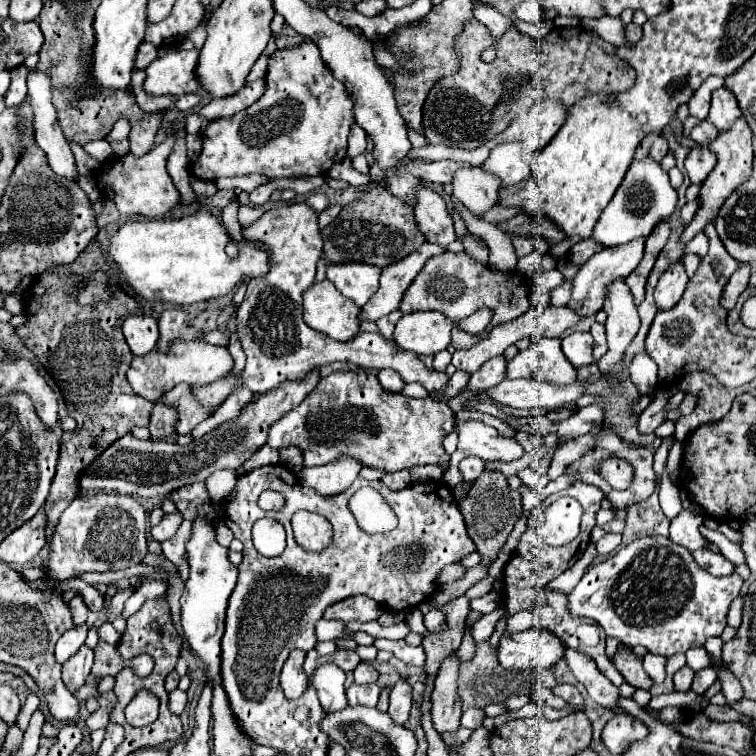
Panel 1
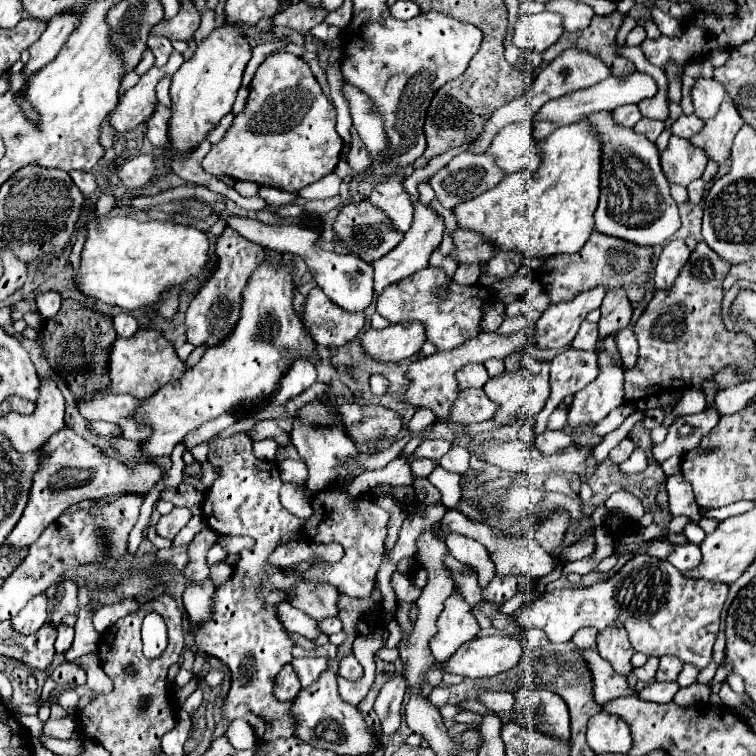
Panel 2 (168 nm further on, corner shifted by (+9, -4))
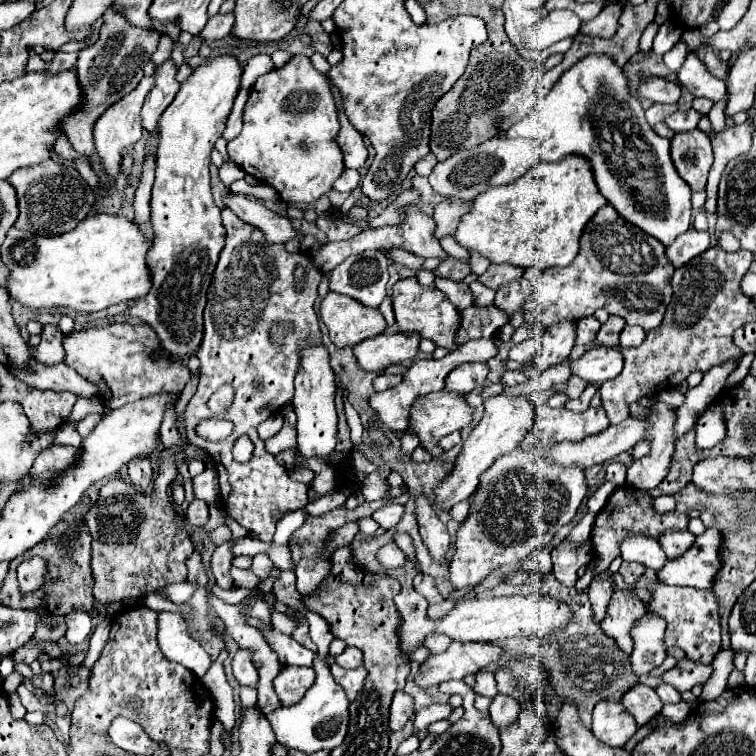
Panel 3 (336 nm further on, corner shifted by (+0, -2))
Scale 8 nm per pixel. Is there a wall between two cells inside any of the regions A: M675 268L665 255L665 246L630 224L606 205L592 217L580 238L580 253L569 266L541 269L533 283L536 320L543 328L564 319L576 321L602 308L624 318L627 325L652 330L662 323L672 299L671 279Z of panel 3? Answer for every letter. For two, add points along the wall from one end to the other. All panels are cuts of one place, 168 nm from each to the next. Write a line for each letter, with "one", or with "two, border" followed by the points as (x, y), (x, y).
A: one

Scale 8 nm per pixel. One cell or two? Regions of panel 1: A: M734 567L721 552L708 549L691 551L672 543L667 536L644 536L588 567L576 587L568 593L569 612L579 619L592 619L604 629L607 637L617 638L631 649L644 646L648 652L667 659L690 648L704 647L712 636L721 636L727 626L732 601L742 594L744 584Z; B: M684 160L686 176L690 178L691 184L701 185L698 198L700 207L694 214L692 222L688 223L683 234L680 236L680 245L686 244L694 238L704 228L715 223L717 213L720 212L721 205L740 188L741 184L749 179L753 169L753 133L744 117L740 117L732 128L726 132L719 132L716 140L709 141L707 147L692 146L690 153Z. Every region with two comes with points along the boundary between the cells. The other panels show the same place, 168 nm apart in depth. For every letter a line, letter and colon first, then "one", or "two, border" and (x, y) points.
A: two, border (691, 551), (692, 558), (713, 575), (719, 577), (734, 573)
B: two, border (706, 147), (715, 155), (716, 161), (714, 167), (700, 184)

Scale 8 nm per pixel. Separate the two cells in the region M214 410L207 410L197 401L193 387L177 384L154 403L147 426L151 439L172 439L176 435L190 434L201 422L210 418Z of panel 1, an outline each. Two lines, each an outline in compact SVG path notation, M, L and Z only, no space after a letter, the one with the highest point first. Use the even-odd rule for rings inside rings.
M186 383L177 384L172 390L165 392L160 400L177 408L177 413L179 413L179 422L176 425L177 435L191 435L201 422L214 413L214 410L207 410L197 401L193 387Z
M159 400L154 403L151 411L150 422L147 426L151 439L172 439L177 435L176 425L179 422L179 413L176 406L165 404Z

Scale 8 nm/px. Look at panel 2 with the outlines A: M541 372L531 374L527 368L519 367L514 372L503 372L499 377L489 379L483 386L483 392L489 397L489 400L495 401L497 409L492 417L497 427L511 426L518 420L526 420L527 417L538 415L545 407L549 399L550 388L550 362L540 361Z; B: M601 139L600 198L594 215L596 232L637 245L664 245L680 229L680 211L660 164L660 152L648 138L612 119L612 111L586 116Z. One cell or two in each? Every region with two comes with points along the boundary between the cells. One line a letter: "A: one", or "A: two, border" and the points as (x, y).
A: one
B: one

